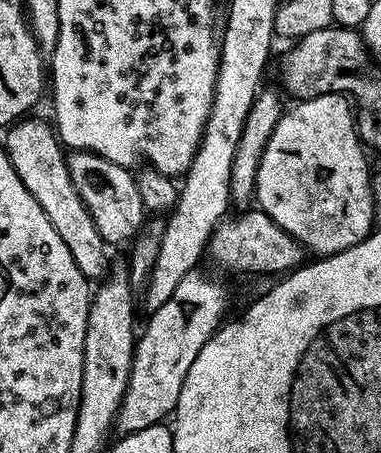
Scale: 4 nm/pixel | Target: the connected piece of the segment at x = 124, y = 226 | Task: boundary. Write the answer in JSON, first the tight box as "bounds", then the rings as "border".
{"bounds":[66,151,148,246],"border":[[[74,151],[67,156],[66,166],[72,175],[72,183],[88,211],[92,215],[92,223],[96,223],[96,231],[106,240],[107,246],[122,245],[133,241],[148,217],[148,210],[140,199],[138,182],[135,174],[125,165],[117,165],[95,153]]]}

